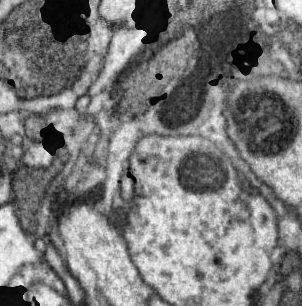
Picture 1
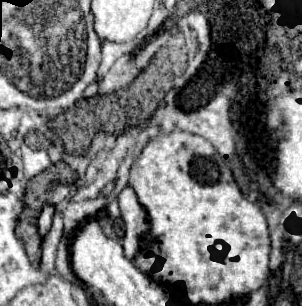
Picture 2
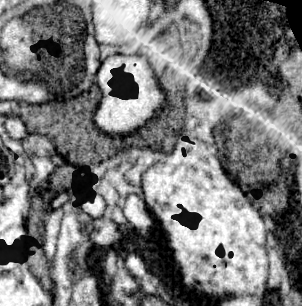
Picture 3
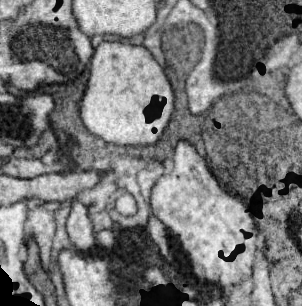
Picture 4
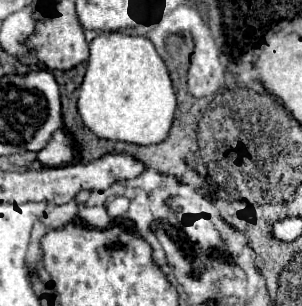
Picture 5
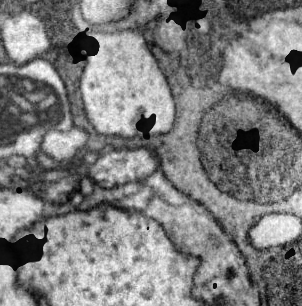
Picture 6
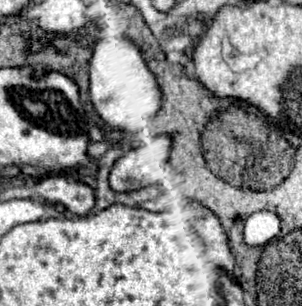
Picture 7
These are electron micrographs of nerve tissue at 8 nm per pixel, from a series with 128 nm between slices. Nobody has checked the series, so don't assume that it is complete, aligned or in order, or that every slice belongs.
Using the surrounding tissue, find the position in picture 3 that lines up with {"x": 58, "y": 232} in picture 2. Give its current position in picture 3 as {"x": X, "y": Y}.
{"x": 63, "y": 235}

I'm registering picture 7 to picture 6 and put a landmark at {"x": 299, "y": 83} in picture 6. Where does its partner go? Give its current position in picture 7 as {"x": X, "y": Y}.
{"x": 297, "y": 77}

